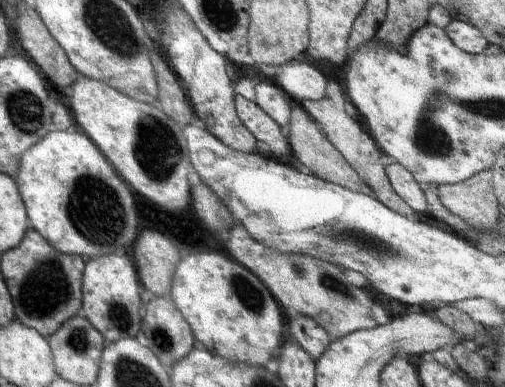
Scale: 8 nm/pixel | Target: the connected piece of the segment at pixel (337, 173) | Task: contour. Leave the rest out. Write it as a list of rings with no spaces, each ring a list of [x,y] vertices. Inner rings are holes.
[[[290,100],[290,135],[288,141],[290,142],[290,147],[292,153],[295,157],[309,168],[310,171],[315,173],[316,177],[323,179],[323,181],[329,181],[335,185],[341,185],[351,191],[361,193],[366,196],[375,197],[373,190],[359,177],[359,174],[345,161],[345,158],[335,147],[333,143],[327,139],[327,136],[323,131],[317,130],[317,123],[311,115],[305,111],[305,109],[300,105],[299,102]]]

